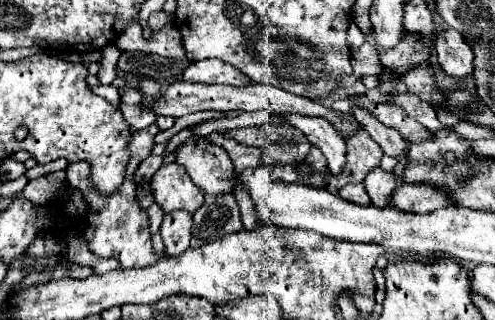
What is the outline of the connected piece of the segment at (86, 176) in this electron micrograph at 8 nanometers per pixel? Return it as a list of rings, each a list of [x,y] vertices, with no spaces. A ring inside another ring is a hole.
[[[157,123],[149,125],[147,129],[141,131],[133,131],[131,139],[127,143],[127,151],[129,151],[129,163],[125,169],[125,179],[121,183],[121,187],[111,193],[111,195],[101,195],[95,185],[91,183],[91,165],[87,161],[77,161],[77,163],[69,163],[67,171],[67,183],[73,187],[79,187],[83,191],[85,201],[89,203],[89,213],[87,219],[83,221],[83,231],[85,231],[85,239],[89,243],[89,249],[99,255],[99,257],[113,257],[119,261],[121,267],[131,269],[131,267],[149,267],[153,263],[157,263],[159,259],[163,259],[163,255],[153,251],[151,245],[151,233],[149,233],[149,217],[145,211],[139,209],[137,201],[135,201],[135,183],[133,183],[133,173],[139,167],[139,163],[149,157],[151,149],[153,149],[153,137],[159,133]]]

